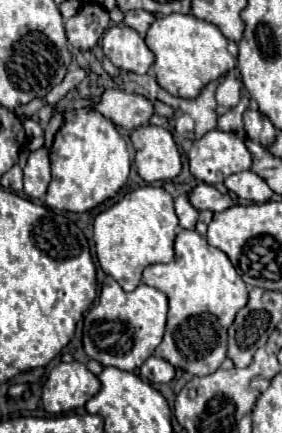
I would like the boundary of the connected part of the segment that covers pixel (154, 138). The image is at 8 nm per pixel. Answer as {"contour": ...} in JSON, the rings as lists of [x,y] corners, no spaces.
{"contour":[[[139,126],[131,134],[137,172],[145,182],[173,180],[181,174],[181,154],[169,130],[159,126]]]}

